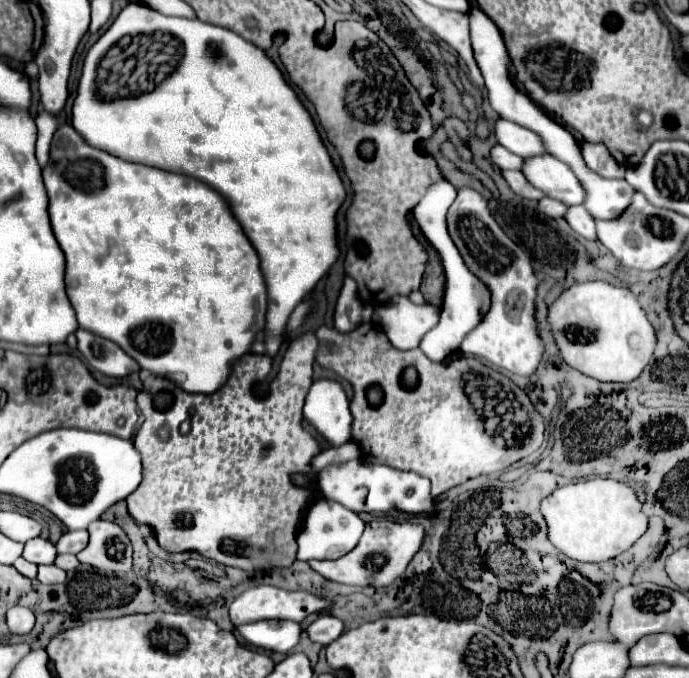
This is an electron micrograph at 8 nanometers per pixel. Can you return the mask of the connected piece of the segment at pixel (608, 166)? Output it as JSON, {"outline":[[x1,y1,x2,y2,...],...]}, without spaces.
{"outline":[[584,142,582,148,582,158,584,162,590,166,590,170,594,170,596,174,604,176,604,178,624,178,626,168,622,168,612,154,608,152,608,148,604,144,592,144,592,142]]}

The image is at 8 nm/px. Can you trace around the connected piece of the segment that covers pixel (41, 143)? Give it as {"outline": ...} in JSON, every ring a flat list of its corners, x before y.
{"outline":[[40,112,35,117,35,123,37,128,36,158,43,169,49,162,50,142,60,122,56,116,50,116,48,112]]}

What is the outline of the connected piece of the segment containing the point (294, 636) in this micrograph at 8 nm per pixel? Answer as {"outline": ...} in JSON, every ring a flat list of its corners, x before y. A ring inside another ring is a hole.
{"outline":[[264,620,238,626,238,632,258,648,286,654,300,642,302,624,290,620]]}

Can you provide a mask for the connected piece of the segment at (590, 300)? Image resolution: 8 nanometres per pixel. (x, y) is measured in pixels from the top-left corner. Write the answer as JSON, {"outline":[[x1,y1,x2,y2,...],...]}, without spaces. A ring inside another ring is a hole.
{"outline":[[584,282,564,290,550,306,548,322,562,358,578,372,600,382,636,380,656,348,654,326,638,298,628,288,618,288,608,282]]}

